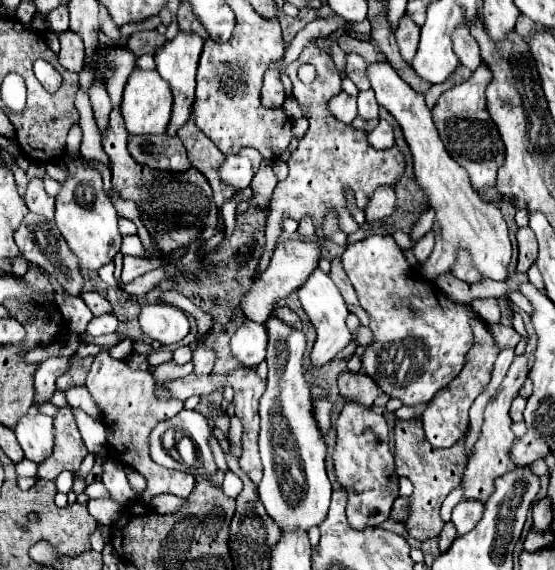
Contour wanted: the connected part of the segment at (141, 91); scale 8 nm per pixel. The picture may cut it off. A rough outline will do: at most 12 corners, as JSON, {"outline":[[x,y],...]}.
{"outline":[[135,68],[121,100],[129,134],[163,134],[171,88]]}

